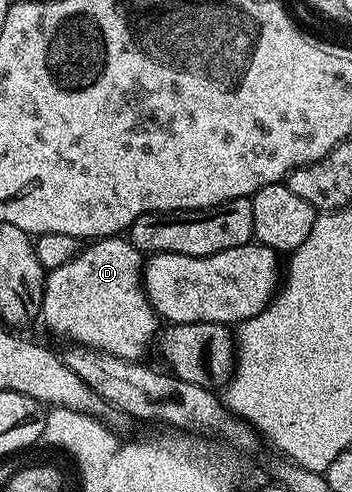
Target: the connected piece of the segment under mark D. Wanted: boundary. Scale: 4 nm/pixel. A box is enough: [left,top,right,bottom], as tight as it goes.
[41,235,161,361]

